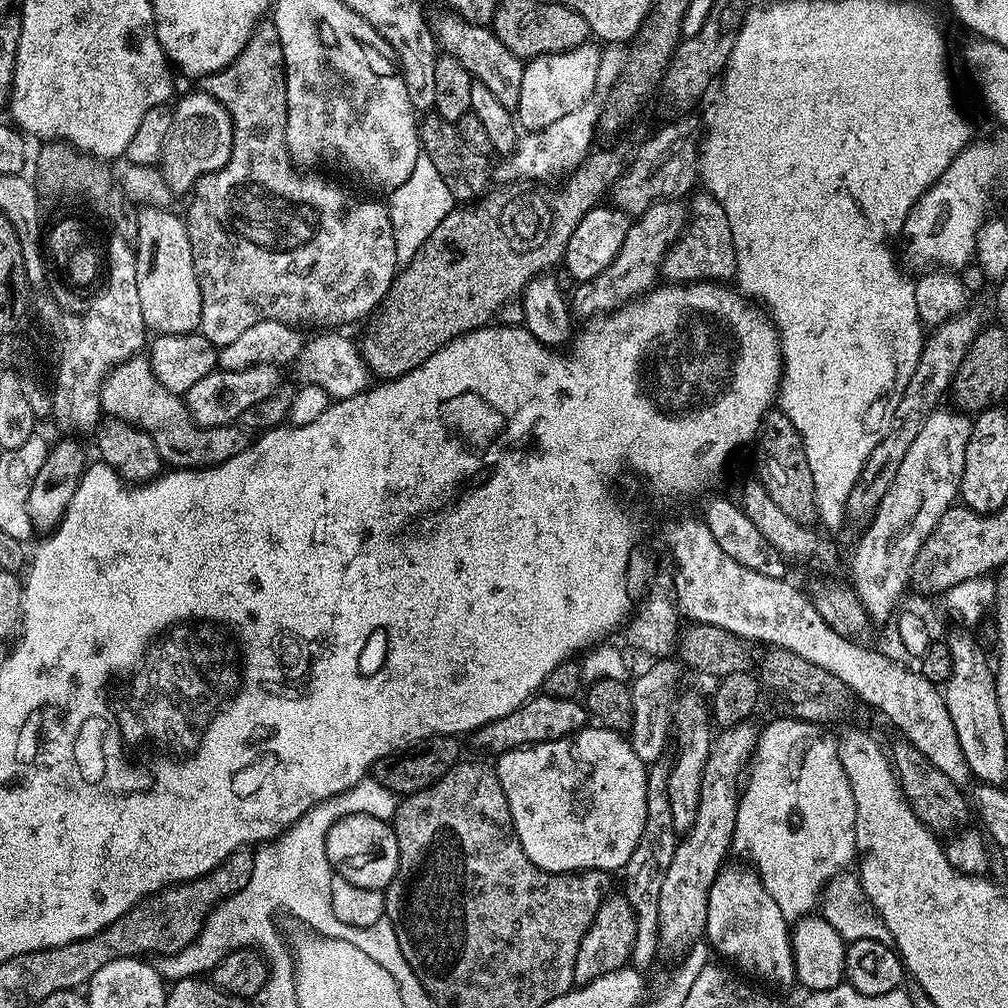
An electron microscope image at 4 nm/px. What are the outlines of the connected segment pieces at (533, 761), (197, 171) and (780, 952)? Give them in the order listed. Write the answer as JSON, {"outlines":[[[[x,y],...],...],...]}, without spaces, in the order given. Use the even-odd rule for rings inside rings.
{"outlines":[[[[585,726],[579,732],[575,732],[573,736],[504,752],[495,757],[494,767],[498,782],[506,794],[506,802],[510,806],[510,818],[514,822],[518,842],[522,846],[522,850],[526,850],[526,858],[530,858],[530,862],[534,862],[534,866],[538,866],[547,872],[581,873],[591,870],[612,874],[615,873],[615,868],[616,871],[623,869],[624,865],[628,863],[630,854],[634,854],[634,850],[638,846],[638,838],[642,838],[642,826],[646,826],[646,782],[648,781],[648,768],[644,761],[638,758],[638,754],[634,754],[631,739],[612,731],[611,728]]],[[[203,90],[192,92],[189,96],[184,96],[180,101],[175,101],[172,108],[172,121],[170,122],[170,134],[166,134],[166,142],[162,146],[159,169],[166,178],[166,186],[170,186],[173,197],[187,197],[193,191],[198,182],[206,174],[226,166],[226,162],[232,153],[232,116],[218,100]]],[[[725,866],[714,878],[714,886],[710,886],[710,898],[706,910],[706,940],[712,943],[712,948],[718,955],[733,960],[737,964],[735,967],[745,977],[753,976],[748,978],[753,981],[761,980],[772,988],[788,988],[791,984],[793,986],[797,983],[795,960],[792,956],[790,920],[784,915],[784,910],[778,906],[778,902],[770,898],[761,873],[751,867],[748,868]]]]}

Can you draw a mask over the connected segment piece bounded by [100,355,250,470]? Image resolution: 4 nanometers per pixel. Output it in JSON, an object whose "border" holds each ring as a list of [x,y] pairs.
{"border":[[[143,355],[133,356],[109,372],[100,392],[100,405],[111,419],[130,422],[150,434],[154,446],[158,446],[161,461],[176,470],[213,468],[234,458],[234,454],[242,454],[250,443],[249,429],[239,423],[223,424],[217,428],[201,428],[195,424],[183,399],[166,390],[166,386],[154,378],[154,370]]]}

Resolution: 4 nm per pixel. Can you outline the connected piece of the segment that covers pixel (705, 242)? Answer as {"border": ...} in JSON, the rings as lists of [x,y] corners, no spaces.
{"border":[[[700,190],[692,200],[692,209],[688,212],[688,225],[684,233],[677,235],[668,248],[662,265],[662,276],[668,282],[698,282],[702,279],[724,282],[736,275],[736,255],[734,254],[734,234],[730,234],[730,222],[726,218],[726,210],[714,198],[711,192]]]}

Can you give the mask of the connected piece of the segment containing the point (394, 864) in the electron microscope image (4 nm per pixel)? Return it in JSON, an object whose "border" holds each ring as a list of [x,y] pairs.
{"border":[[[355,812],[352,816],[344,816],[341,820],[336,820],[334,826],[330,826],[330,830],[326,834],[326,854],[328,860],[332,863],[333,873],[346,878],[346,882],[354,882],[354,886],[387,889],[388,883],[396,877],[396,871],[398,870],[396,830],[389,821],[367,816],[364,812]]]}

